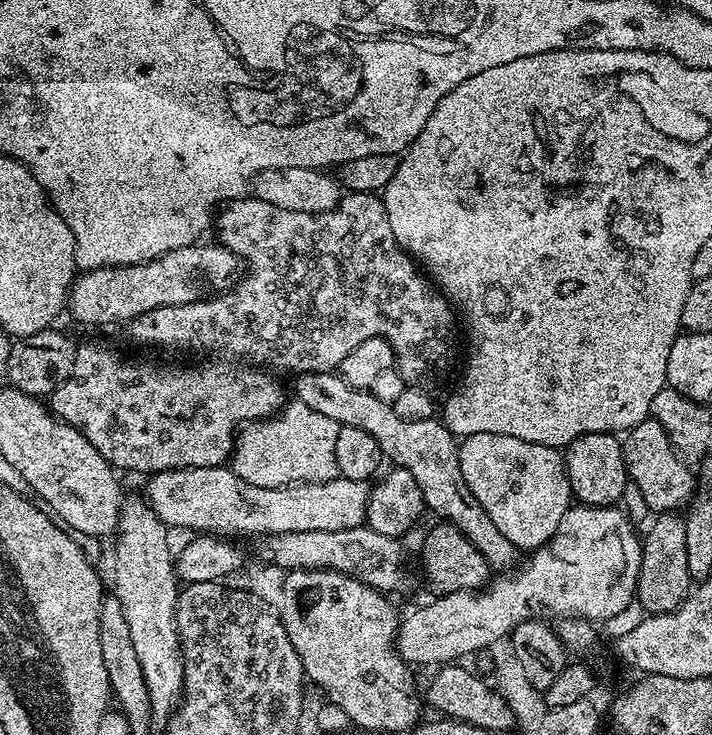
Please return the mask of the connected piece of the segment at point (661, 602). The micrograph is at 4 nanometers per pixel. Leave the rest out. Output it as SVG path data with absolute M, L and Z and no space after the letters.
M676 512L657 515L647 525L648 533L642 536L644 557L640 563L640 573L636 583L635 599L648 614L672 612L688 597L694 581L686 562L686 522L684 516Z

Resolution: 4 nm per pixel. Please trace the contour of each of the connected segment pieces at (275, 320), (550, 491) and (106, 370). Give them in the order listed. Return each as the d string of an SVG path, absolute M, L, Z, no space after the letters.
M348 192L341 195L340 204L336 208L331 208L325 212L315 212L314 214L302 214L301 212L295 212L294 210L282 210L282 206L270 206L266 202L262 202L256 197L255 194L245 194L240 197L239 200L227 201L219 209L218 215L214 220L215 231L220 231L218 236L219 243L223 244L225 248L230 249L234 255L239 256L241 261L246 265L246 271L243 273L242 279L235 286L229 287L227 290L213 294L202 300L195 300L189 304L183 304L182 306L162 306L161 308L155 308L150 310L146 314L141 316L135 316L130 322L130 328L132 328L132 336L140 344L157 344L160 348L181 348L184 352L217 352L220 356L245 356L248 360L257 360L260 364L269 364L272 368L285 368L286 371L292 372L291 374L299 374L301 372L331 372L339 369L340 364L350 354L350 350L354 350L354 346L358 346L358 342L366 342L366 338L374 338L375 336L381 336L386 338L386 342L390 342L390 346L394 350L396 355L396 362L394 367L400 371L405 385L408 386L424 386L427 385L427 380L436 380L448 367L452 364L452 355L456 352L456 324L458 328L458 316L454 311L453 305L449 304L444 299L443 295L434 287L431 279L418 267L417 261L413 257L409 256L407 252L401 248L400 243L394 238L394 230L390 230L390 218L386 218L386 210L384 209L384 201L375 192Z
M474 434L463 437L460 465L462 478L466 478L466 486L470 486L470 494L478 498L482 510L490 514L490 522L494 522L494 526L498 526L498 530L502 530L502 534L506 534L508 541L518 550L541 548L558 530L558 524L574 500L563 455L550 446L538 446L534 442L502 434Z
M81 343L72 376L52 391L50 411L80 433L117 470L165 472L179 468L218 468L229 463L238 429L280 411L286 397L272 376L256 368L243 368L232 360L196 364L193 368L159 368L156 364L127 364L116 352Z

